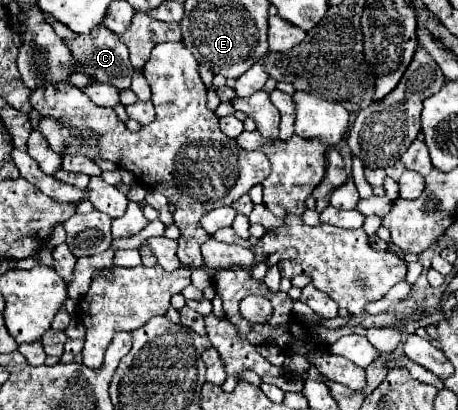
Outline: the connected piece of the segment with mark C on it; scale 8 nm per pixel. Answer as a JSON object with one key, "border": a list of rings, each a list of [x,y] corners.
{"border":[[[99,26],[93,34],[77,34],[75,38],[63,40],[77,62],[97,82],[107,82],[119,90],[131,86],[133,66],[129,62],[127,46],[117,34]]]}

